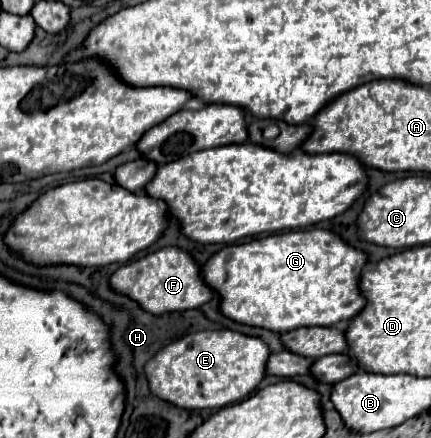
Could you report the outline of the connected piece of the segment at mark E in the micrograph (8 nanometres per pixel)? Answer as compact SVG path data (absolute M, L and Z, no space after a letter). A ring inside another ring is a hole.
M231 330L187 334L161 348L143 366L149 390L159 400L187 410L223 408L251 394L265 376L269 348L263 340Z

